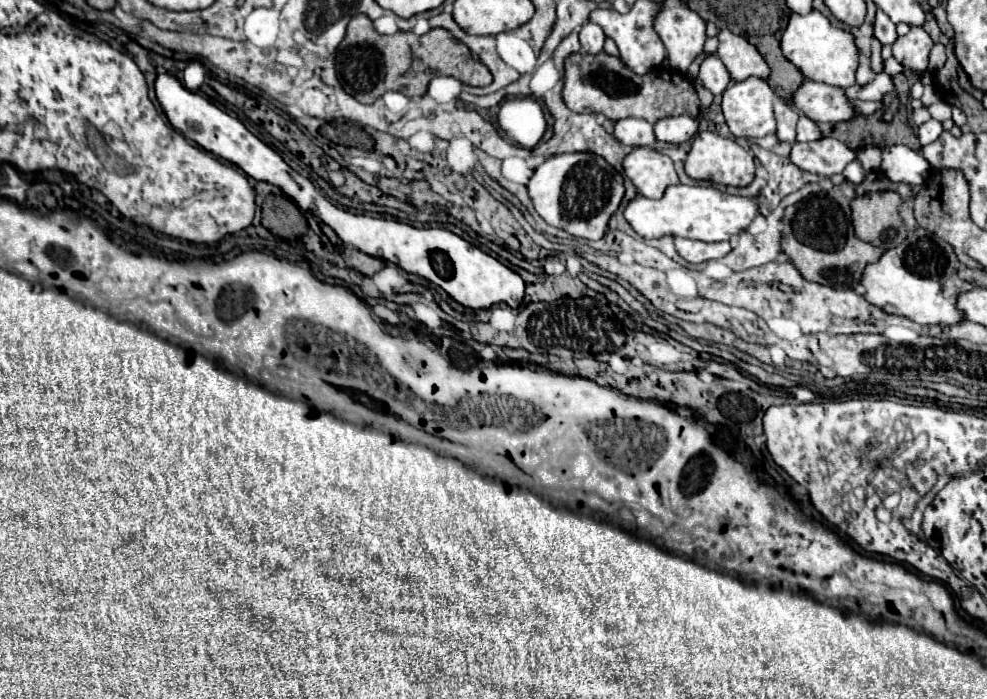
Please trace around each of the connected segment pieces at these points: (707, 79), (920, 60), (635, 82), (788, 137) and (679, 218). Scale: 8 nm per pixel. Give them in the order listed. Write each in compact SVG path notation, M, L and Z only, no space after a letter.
M711 54L711 56L707 56L707 58L703 60L703 64L701 64L701 68L699 68L699 78L701 78L703 86L705 86L713 96L723 94L725 88L729 86L729 82L731 82L731 76L729 76L727 68L721 64L721 60L719 60L715 54Z
M913 26L909 34L899 36L893 42L893 56L899 64L911 70L927 70L929 52L933 48L933 40L921 26Z
M577 52L565 58L565 78L561 98L573 112L579 114L599 112L605 114L609 120L635 116L647 120L649 124L655 124L657 120L667 116L689 114L697 118L701 114L699 96L685 74L671 70L667 66L659 66L645 76L637 76L629 72L629 68L625 68L625 64L621 64L619 58L609 56L605 52L593 56Z
M781 98L775 100L775 118L777 118L777 138L783 142L795 142L795 126L797 126L797 112L789 108Z
M683 184L665 188L659 200L651 200L637 194L625 206L625 212L623 212L625 220L641 238L653 240L661 236L681 236L681 238L703 240L703 242L729 240L731 236L747 230L747 226L757 214L759 212L757 212L755 198L731 196L711 186L683 186Z

